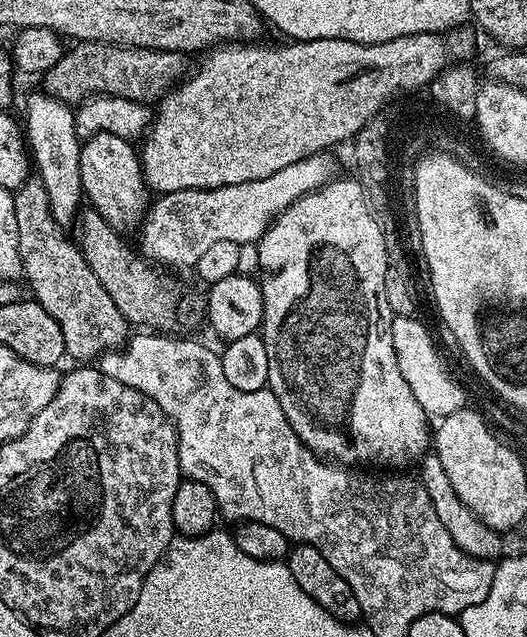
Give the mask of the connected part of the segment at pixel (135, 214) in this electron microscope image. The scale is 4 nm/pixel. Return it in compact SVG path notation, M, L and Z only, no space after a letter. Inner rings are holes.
M98 133L83 140L81 149L81 181L87 202L107 221L114 230L128 233L131 227L139 228L143 224L150 206L150 188L144 179L144 165L135 147L129 140L114 137L114 133Z

